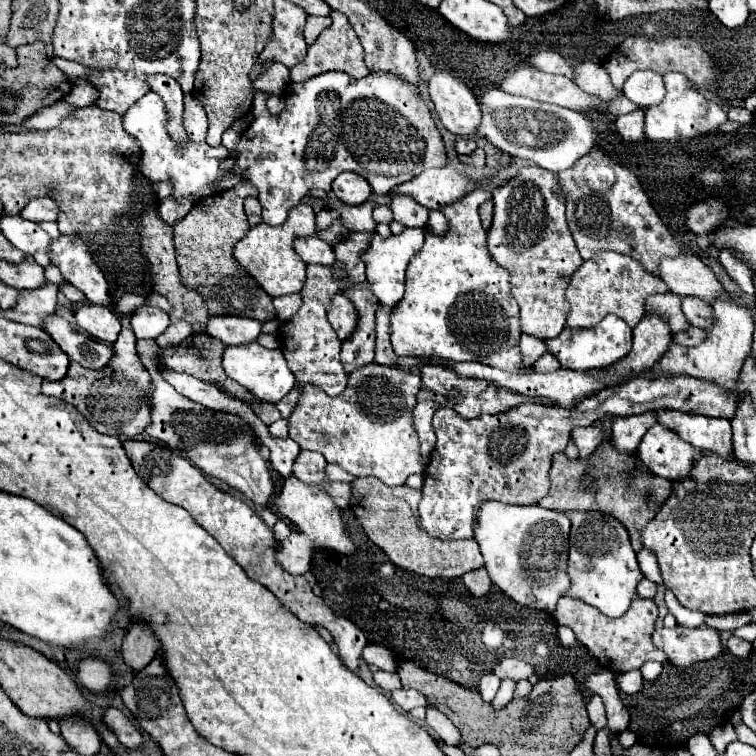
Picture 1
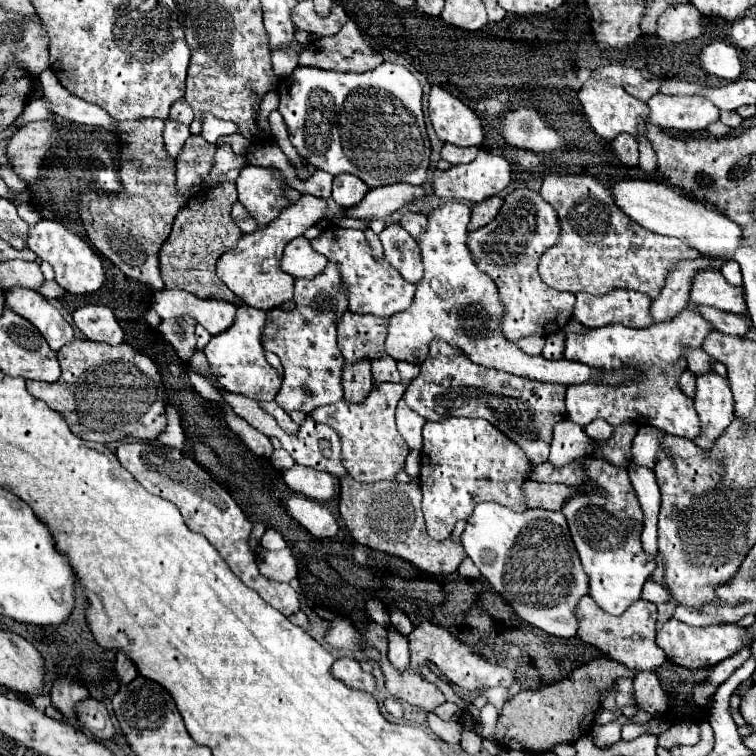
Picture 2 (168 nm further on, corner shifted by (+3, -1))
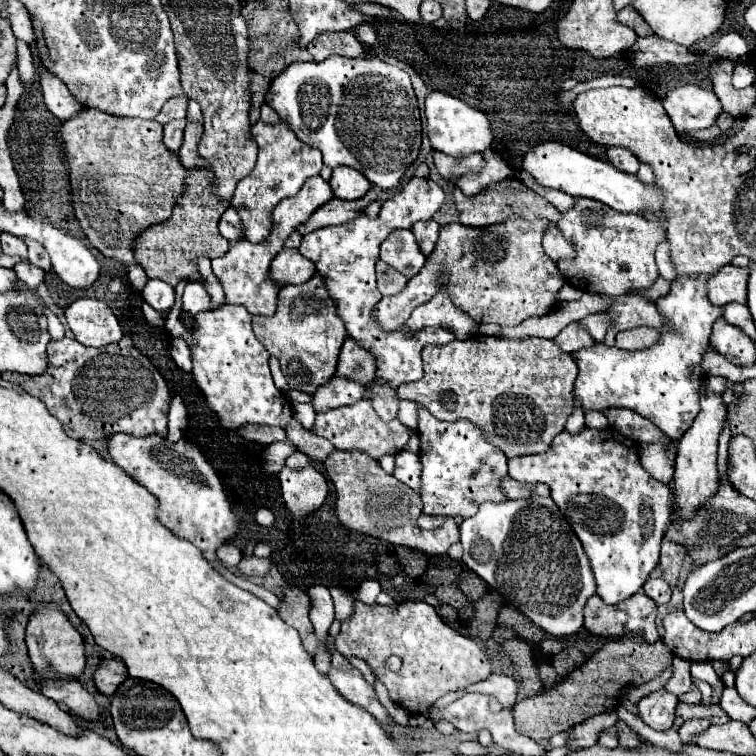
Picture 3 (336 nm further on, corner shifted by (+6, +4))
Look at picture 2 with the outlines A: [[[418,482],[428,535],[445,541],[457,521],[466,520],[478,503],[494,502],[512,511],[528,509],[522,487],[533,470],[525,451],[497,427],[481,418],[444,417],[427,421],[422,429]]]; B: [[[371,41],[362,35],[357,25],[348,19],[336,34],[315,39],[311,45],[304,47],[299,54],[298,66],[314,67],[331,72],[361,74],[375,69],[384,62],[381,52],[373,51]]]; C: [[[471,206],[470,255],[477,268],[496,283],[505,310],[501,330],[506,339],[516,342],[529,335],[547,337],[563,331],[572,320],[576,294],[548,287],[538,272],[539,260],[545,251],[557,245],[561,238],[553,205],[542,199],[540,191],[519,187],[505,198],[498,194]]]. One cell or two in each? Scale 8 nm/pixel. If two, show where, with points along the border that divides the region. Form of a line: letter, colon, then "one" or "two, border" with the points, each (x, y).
A: one
B: one
C: two, border (504, 198), (498, 211), (487, 224), (470, 231)

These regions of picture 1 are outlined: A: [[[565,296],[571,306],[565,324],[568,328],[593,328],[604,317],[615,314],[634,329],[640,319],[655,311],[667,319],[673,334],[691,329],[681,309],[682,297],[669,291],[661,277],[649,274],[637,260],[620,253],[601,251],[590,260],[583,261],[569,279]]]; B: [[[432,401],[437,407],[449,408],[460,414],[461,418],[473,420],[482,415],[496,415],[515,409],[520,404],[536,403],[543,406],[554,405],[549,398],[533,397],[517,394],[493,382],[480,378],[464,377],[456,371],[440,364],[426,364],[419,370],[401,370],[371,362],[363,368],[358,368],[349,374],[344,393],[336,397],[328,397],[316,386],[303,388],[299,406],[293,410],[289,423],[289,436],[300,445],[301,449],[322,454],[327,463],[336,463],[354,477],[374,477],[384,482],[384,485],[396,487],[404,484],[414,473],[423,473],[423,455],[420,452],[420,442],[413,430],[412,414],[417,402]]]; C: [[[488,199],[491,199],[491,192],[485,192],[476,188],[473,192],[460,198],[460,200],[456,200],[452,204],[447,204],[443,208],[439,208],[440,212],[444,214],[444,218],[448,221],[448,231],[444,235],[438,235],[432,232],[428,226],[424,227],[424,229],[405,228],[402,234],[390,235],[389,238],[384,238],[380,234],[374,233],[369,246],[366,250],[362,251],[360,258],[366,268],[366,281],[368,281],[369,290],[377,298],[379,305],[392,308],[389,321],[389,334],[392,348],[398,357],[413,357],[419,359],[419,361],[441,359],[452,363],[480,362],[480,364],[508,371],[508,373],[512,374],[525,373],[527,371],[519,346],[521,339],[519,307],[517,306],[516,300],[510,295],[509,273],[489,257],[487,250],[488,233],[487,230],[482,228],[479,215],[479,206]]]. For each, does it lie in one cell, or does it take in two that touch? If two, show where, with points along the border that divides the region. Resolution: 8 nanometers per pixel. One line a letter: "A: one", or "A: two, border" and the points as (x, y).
A: two, border (669, 291), (649, 296), (644, 305), (647, 312)
B: two, border (418, 370), (420, 386), (415, 394), (417, 401)
C: two, border (423, 229), (422, 245), (411, 256), (405, 269), (403, 295), (392, 308)

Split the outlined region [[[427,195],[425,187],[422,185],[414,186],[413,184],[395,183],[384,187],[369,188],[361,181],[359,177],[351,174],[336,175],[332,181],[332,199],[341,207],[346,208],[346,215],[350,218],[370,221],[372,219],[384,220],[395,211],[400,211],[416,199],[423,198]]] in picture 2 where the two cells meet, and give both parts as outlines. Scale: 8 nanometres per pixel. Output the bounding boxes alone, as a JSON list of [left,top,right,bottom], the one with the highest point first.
[[332,175,369,209],[346,183,427,221]]

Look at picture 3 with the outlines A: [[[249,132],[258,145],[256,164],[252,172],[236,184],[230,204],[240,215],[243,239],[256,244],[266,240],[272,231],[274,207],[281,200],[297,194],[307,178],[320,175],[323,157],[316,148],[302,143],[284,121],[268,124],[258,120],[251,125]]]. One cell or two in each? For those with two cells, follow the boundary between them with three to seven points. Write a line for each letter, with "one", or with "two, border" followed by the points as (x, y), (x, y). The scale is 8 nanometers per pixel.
A: one

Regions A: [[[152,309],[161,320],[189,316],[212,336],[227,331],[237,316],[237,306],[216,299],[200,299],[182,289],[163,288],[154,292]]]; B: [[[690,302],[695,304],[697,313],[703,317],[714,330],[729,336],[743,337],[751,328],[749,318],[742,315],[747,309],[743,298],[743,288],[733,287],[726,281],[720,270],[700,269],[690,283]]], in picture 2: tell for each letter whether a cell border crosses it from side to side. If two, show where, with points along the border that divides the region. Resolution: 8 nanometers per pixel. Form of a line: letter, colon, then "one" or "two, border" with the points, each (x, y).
A: one
B: two, border (695, 305), (706, 304), (727, 312), (741, 314)

